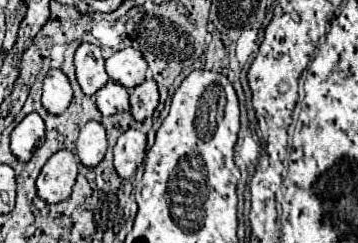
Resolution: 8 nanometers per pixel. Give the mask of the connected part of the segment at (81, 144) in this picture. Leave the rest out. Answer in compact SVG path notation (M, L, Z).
M88 122L78 136L76 154L86 168L96 168L106 154L106 130L98 122Z

